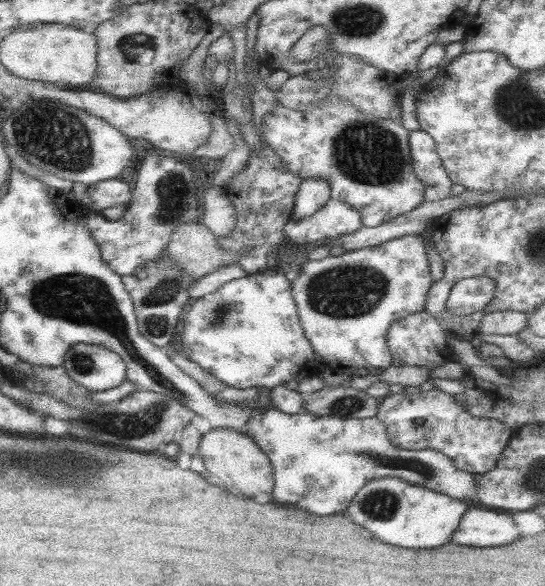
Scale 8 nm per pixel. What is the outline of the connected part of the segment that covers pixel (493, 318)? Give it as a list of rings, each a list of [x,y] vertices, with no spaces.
[[[497,310],[485,314],[479,320],[478,335],[506,336],[518,334],[526,326],[527,315],[524,312]]]

